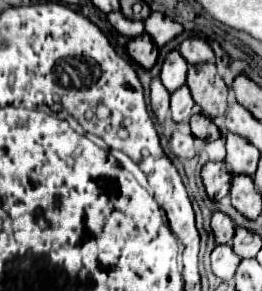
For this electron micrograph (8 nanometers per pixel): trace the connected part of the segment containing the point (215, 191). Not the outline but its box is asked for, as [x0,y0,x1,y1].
[202,162,230,200]

